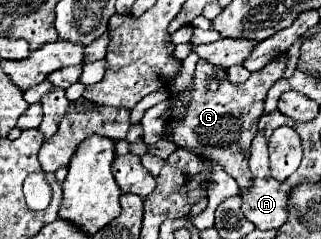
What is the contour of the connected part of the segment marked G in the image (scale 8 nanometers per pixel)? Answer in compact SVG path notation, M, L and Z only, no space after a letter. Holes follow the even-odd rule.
M282 54L278 62L266 64L262 70L252 72L250 78L242 84L232 84L228 80L228 74L224 68L214 66L206 60L198 60L196 72L192 78L192 90L190 90L190 102L184 106L180 94L172 94L170 100L174 102L174 112L168 124L172 126L170 134L178 148L188 148L190 152L198 154L200 158L218 162L240 186L240 190L250 186L250 170L248 170L248 156L250 156L250 142L258 130L258 120L264 114L264 98L270 86L282 78L286 70L288 56ZM216 78L220 82L216 92L208 90L208 80Z

